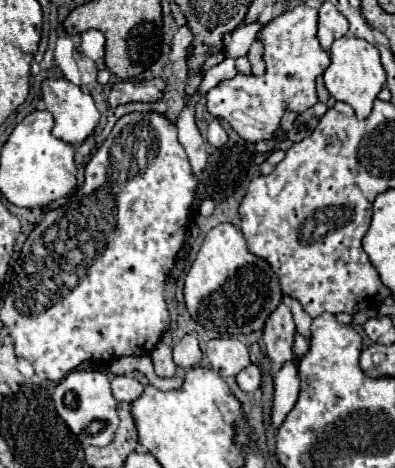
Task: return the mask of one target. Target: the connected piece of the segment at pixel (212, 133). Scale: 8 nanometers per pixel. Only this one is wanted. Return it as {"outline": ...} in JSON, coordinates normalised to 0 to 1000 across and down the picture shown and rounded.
{"outline":[[[539,256],[539,261],[529,265],[529,274],[524,274],[524,299],[529,299],[529,308],[544,312],[544,316],[559,316],[559,312],[575,303],[575,282],[570,282],[570,274],[559,269],[554,256]]]}

